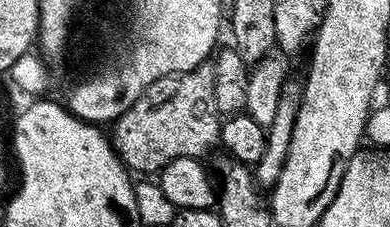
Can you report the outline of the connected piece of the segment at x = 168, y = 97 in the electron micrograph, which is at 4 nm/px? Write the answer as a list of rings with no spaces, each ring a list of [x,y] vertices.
[[[212,63],[201,64],[180,76],[159,78],[112,125],[111,139],[117,155],[133,174],[157,174],[175,158],[205,158],[221,138],[222,115],[215,106]]]

